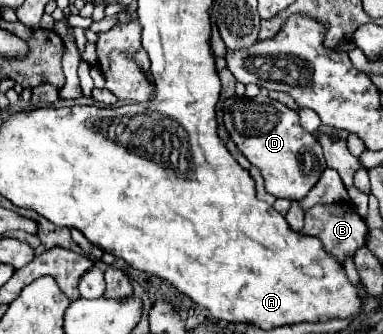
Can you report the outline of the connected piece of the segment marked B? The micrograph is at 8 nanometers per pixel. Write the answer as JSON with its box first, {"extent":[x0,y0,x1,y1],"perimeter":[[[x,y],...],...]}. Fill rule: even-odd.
{"extent":[301,204,367,264],"perimeter":[[[317,204],[313,208],[309,208],[305,212],[305,226],[301,230],[301,234],[305,236],[315,236],[321,240],[323,250],[327,254],[331,254],[333,258],[337,258],[341,264],[345,264],[345,260],[353,258],[355,252],[365,246],[367,242],[367,226],[363,222],[363,218],[355,212],[355,208],[351,204]]]}

